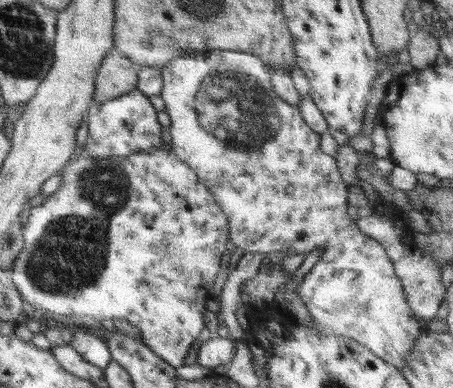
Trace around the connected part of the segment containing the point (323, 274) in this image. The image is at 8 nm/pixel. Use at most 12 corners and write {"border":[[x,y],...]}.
{"border":[[242,50],[163,64],[171,152],[238,255],[320,259],[324,335],[425,329],[321,135]]}

